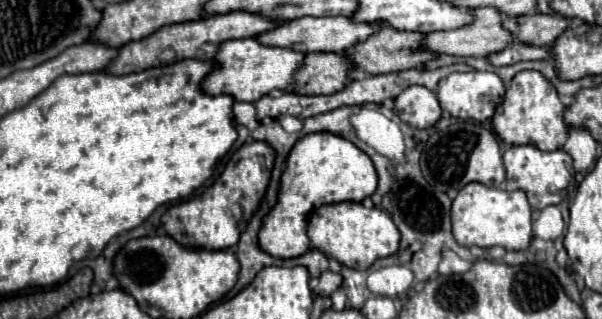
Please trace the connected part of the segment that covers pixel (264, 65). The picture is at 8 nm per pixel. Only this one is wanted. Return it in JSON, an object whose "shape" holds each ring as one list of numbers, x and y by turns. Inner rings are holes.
{"shape":[[246,38,246,40,228,40,220,46,216,56,216,68,206,76,202,88,216,96,216,94,232,94,238,102,256,102,262,96,274,92,274,90,290,90,296,82,296,74,300,66,304,64,306,54,292,50,292,48,280,48,280,46,268,46,262,44,258,38]]}

